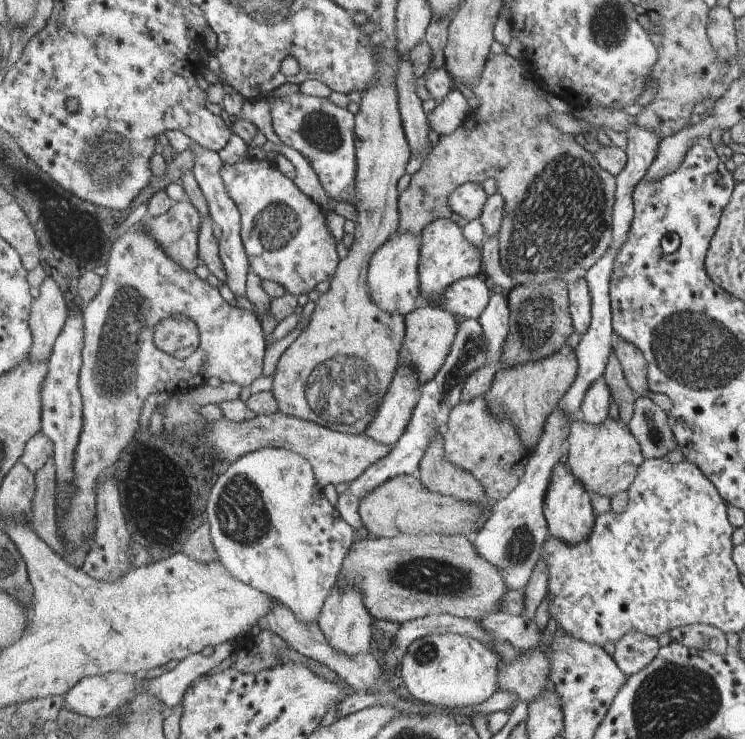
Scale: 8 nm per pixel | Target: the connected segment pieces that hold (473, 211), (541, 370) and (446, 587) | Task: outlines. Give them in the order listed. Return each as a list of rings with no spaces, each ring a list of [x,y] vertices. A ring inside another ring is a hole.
[[[467,181],[450,194],[450,203],[455,213],[470,221],[480,218],[488,198],[481,182]]]
[[[565,345],[561,351],[546,359],[499,369],[491,390],[485,395],[486,402],[496,417],[511,419],[516,424],[523,442],[529,450],[533,450],[542,438],[547,417],[563,402],[578,374],[576,349]]]
[[[403,534],[355,542],[342,565],[339,583],[359,585],[366,598],[366,607],[375,619],[399,624],[429,615],[444,614],[478,621],[493,611],[501,610],[502,598],[507,592],[502,572],[485,560],[477,552],[473,541],[463,535]]]

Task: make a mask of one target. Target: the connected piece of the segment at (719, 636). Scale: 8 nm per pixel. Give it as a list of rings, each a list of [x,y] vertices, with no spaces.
[[[707,623],[683,625],[673,629],[669,634],[678,643],[702,651],[722,655],[729,650],[724,634],[717,627]]]

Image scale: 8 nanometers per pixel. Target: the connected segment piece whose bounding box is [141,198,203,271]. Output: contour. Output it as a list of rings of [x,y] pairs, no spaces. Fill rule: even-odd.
[[[183,198],[164,214],[149,218],[145,216],[141,227],[149,231],[167,251],[167,254],[188,271],[199,264],[199,237],[202,216],[189,200]]]

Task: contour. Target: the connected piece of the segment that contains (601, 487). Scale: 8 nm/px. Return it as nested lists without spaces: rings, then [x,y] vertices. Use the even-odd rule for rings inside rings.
[[[582,417],[572,420],[568,444],[567,464],[575,473],[575,476],[586,485],[591,493],[598,492],[610,498],[614,497],[617,493],[622,493],[630,489],[630,486],[635,482],[639,474],[639,469],[646,459],[642,451],[642,444],[632,434],[630,426],[621,422],[620,419],[615,420],[610,417],[600,425],[587,422]]]

